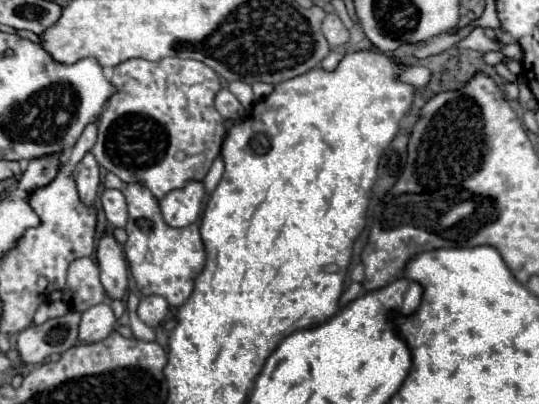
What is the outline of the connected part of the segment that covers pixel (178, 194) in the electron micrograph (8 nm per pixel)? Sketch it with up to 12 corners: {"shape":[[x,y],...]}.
{"shape":[[191,181],[159,201],[165,223],[177,229],[195,223],[205,195]]}

